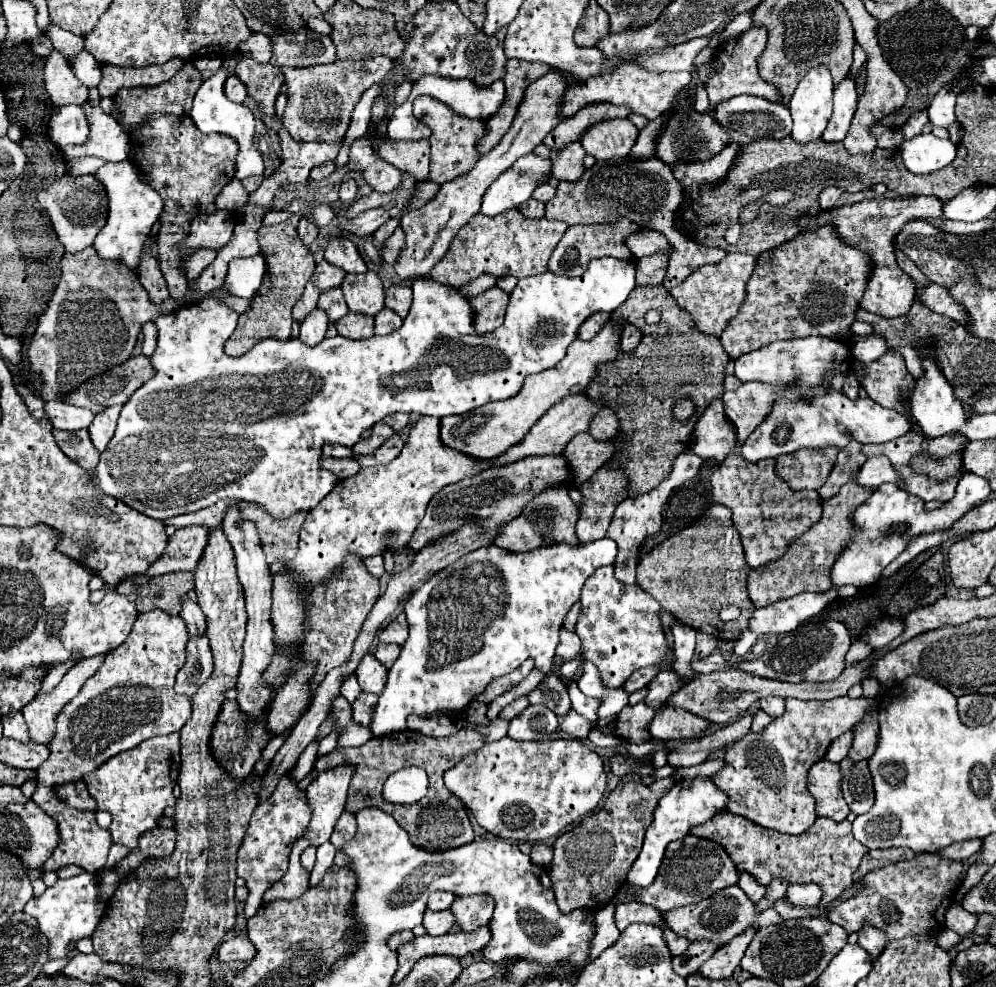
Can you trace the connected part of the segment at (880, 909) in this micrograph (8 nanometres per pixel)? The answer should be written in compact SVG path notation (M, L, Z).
M916 854L912 860L902 860L886 868L872 870L862 878L862 890L854 898L842 902L828 914L828 920L840 924L848 932L858 932L864 922L884 930L888 940L904 938L908 934L938 932L945 925L946 908L950 906L950 894L954 896L960 886L962 862L948 862L938 854Z

